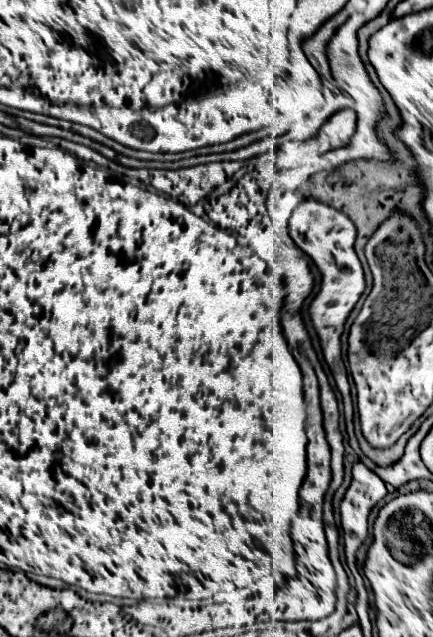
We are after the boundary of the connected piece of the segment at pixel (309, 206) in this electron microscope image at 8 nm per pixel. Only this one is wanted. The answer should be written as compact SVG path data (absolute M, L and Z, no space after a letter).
M307 199L294 209L294 213L288 221L288 235L316 263L316 267L322 273L322 287L310 305L310 317L312 317L314 329L320 337L320 347L322 347L324 359L326 359L330 373L336 381L336 387L342 395L344 421L346 421L348 433L352 435L352 429L350 429L350 383L348 383L348 375L346 375L346 369L344 369L344 363L340 357L340 335L342 335L346 317L350 315L350 311L354 309L366 287L364 271L362 271L360 259L358 259L354 248L356 227L348 215L342 211L336 211L334 207L330 207L326 203Z

